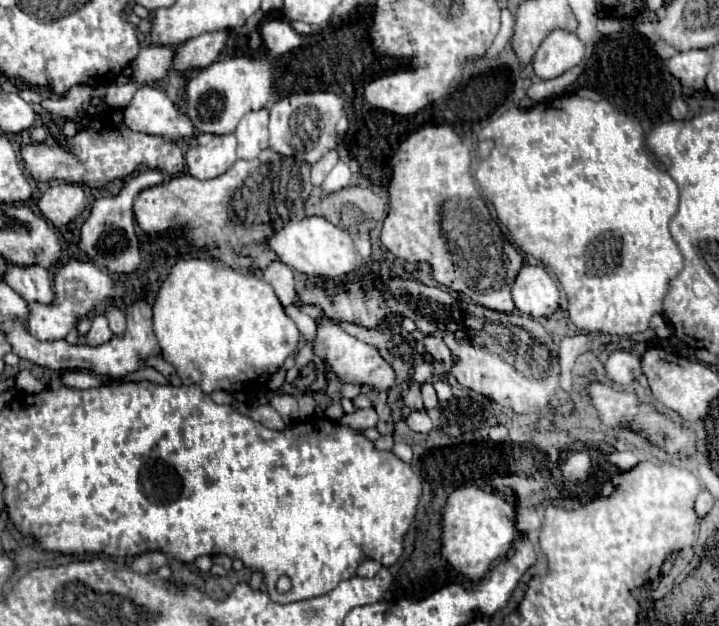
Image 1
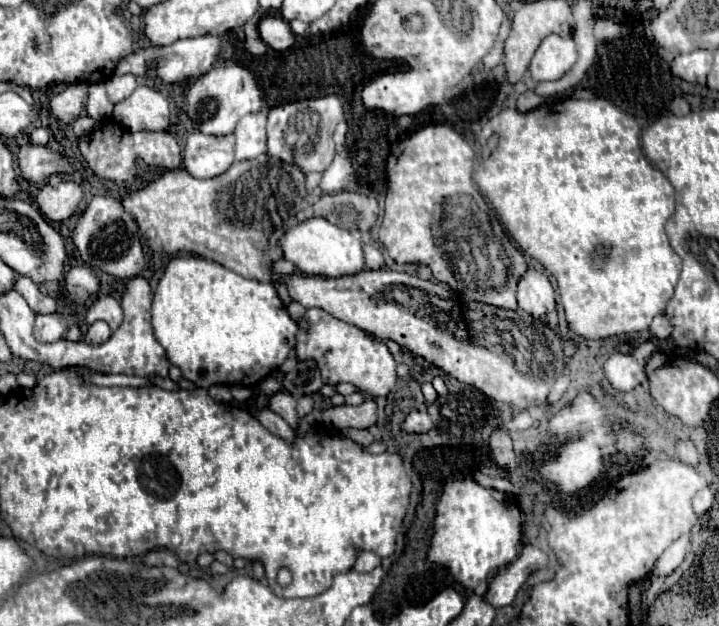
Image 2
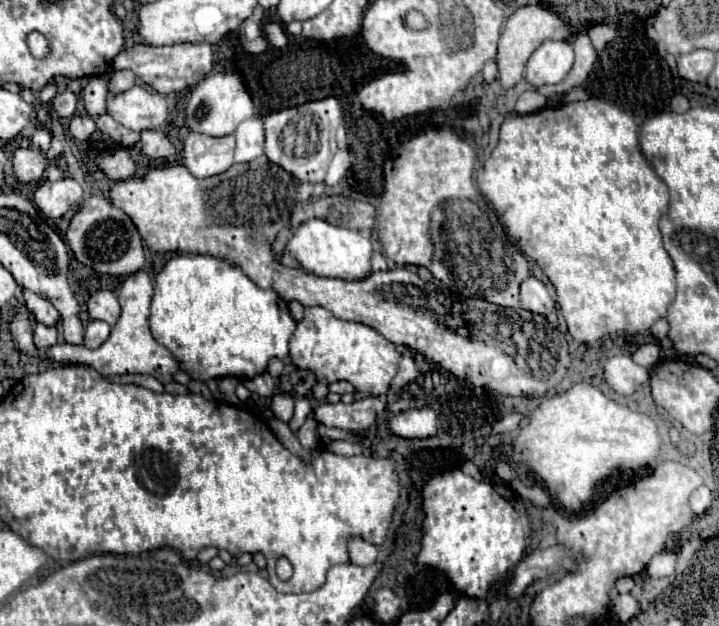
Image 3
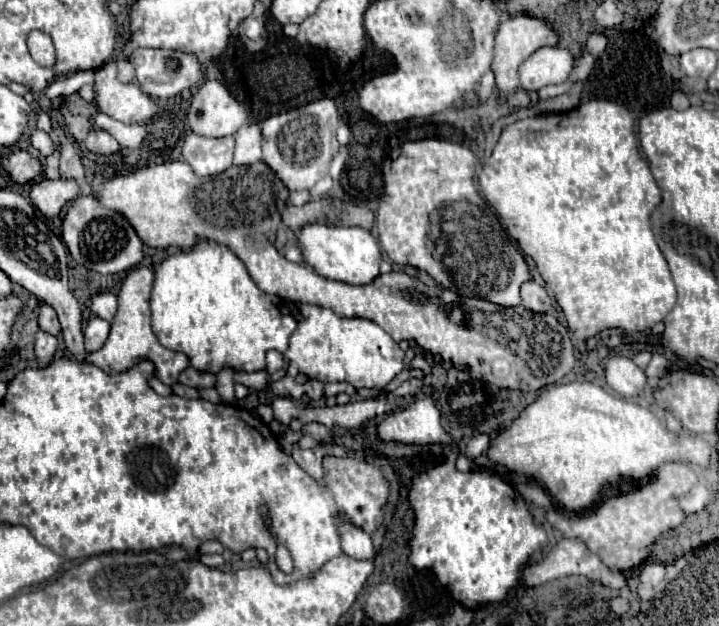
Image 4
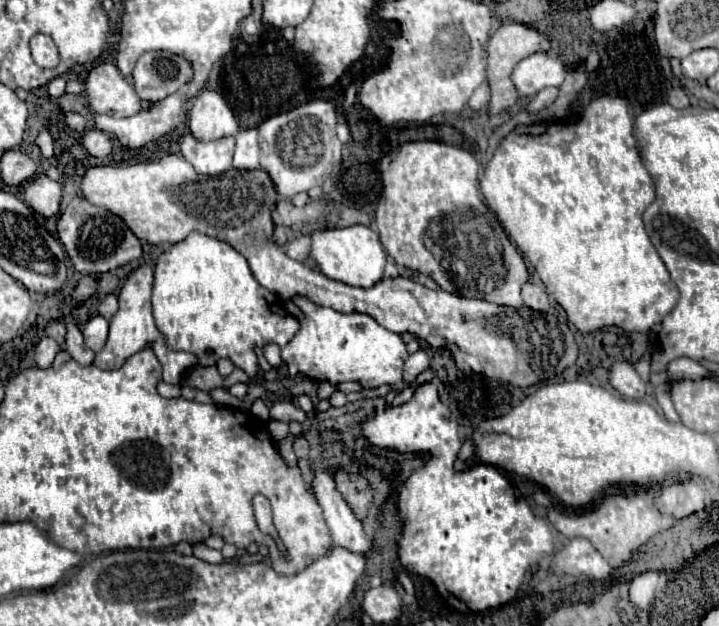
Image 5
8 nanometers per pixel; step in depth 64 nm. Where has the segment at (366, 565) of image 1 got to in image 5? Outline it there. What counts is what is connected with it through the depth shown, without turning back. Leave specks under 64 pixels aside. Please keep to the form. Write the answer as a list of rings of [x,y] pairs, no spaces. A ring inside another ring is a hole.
[[[310,464],[310,468],[314,474],[312,486],[314,486],[314,492],[316,492],[322,508],[324,508],[326,522],[330,526],[334,542],[350,552],[368,554],[372,548],[372,542],[366,536],[362,522],[358,522],[354,518],[354,514],[350,512],[350,508],[346,506],[346,502],[342,502],[342,496],[338,494],[334,480],[324,470],[320,470],[312,464]]]

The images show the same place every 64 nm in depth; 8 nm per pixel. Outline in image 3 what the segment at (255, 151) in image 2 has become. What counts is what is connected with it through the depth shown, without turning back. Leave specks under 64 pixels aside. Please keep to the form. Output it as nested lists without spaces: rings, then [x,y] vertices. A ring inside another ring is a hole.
[[[252,116],[244,120],[236,132],[236,162],[252,162],[264,152],[264,120],[260,116]]]

